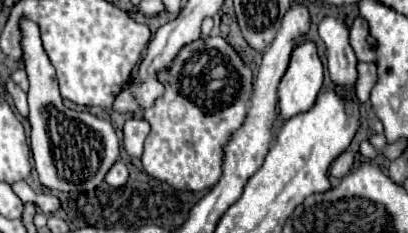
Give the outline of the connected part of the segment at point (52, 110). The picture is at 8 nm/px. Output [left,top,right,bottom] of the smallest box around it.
[23,20,119,192]

